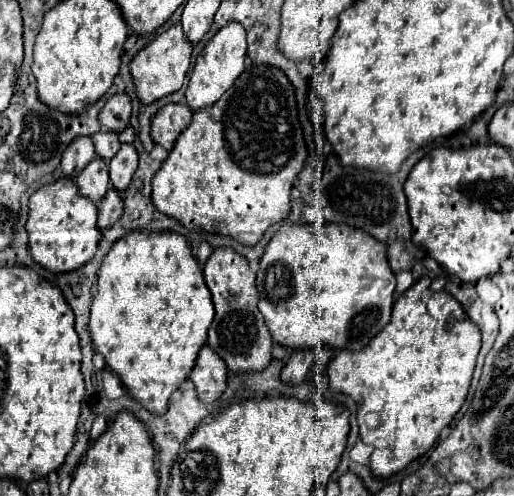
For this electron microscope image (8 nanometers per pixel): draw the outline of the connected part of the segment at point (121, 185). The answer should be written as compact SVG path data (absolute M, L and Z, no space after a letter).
M121 145L119 153L111 159L109 163L109 173L111 173L111 185L117 189L121 195L127 191L131 177L137 169L137 151L133 145Z

